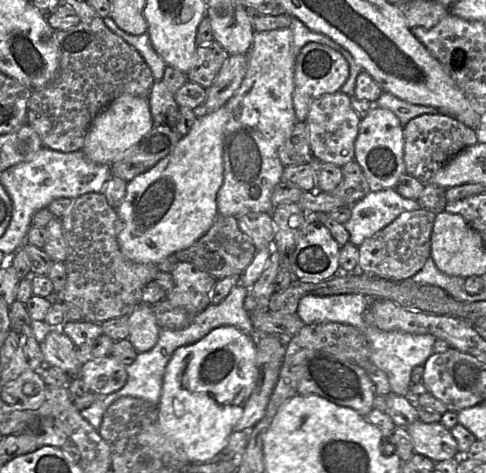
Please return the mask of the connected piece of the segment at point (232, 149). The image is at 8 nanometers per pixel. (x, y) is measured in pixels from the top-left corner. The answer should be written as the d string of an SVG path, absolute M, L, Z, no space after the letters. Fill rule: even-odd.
M292 17L289 28L254 32L252 46L247 54L246 74L240 87L226 104L229 119L225 125L223 144L224 180L216 198L218 215L239 217L249 212L272 213L274 189L280 181L284 180L285 166L280 161L279 149L298 122L293 107L295 59L302 47L309 42L327 45L343 55L350 66L350 73L340 91L350 97L354 96L356 78L363 69L355 63L346 49L328 36L310 30L295 17Z

